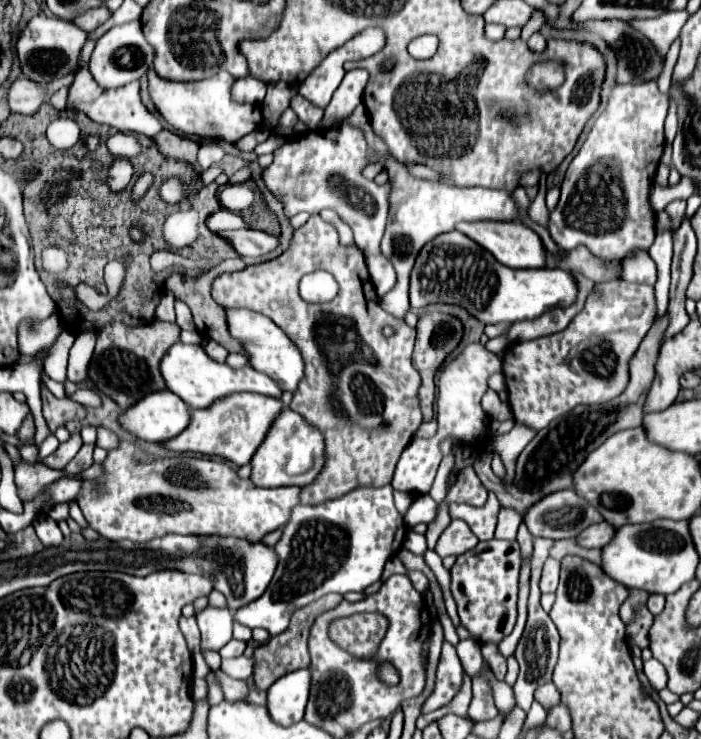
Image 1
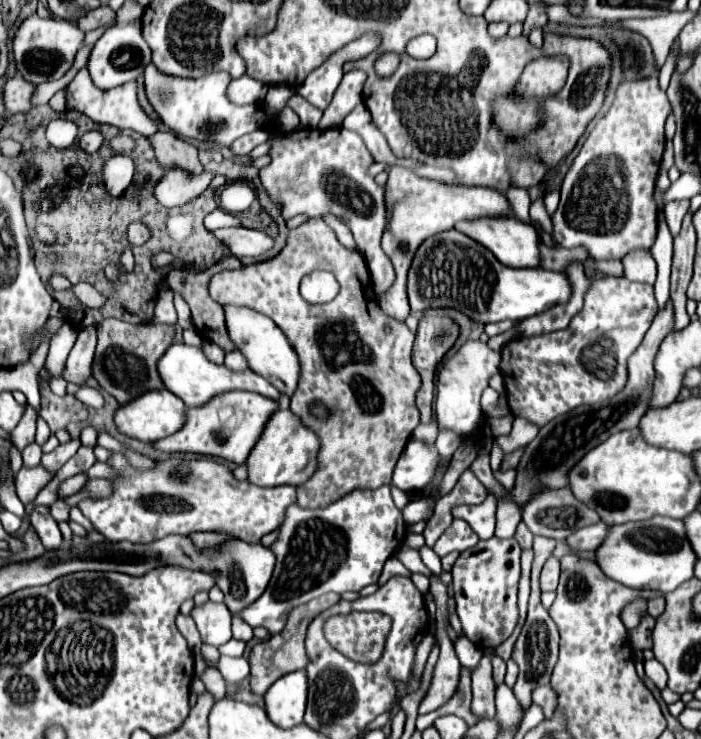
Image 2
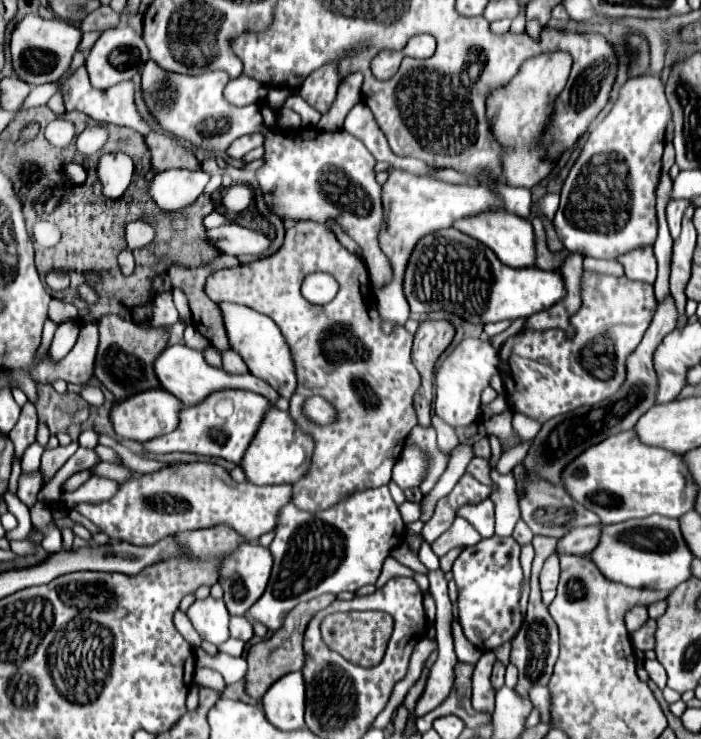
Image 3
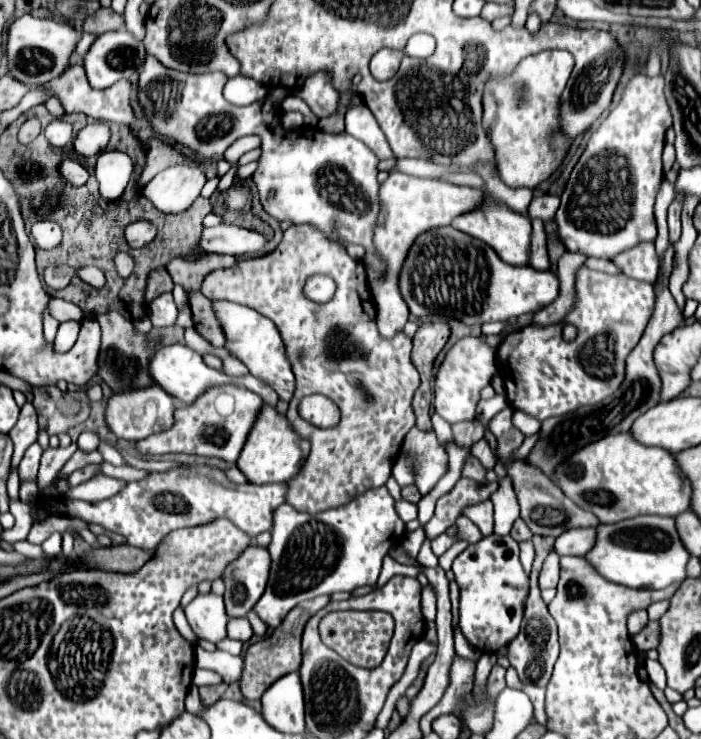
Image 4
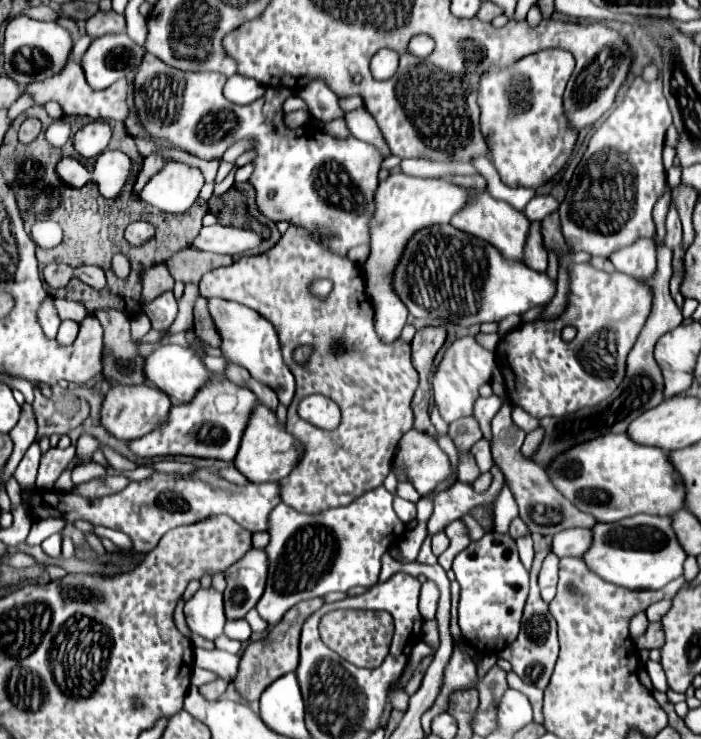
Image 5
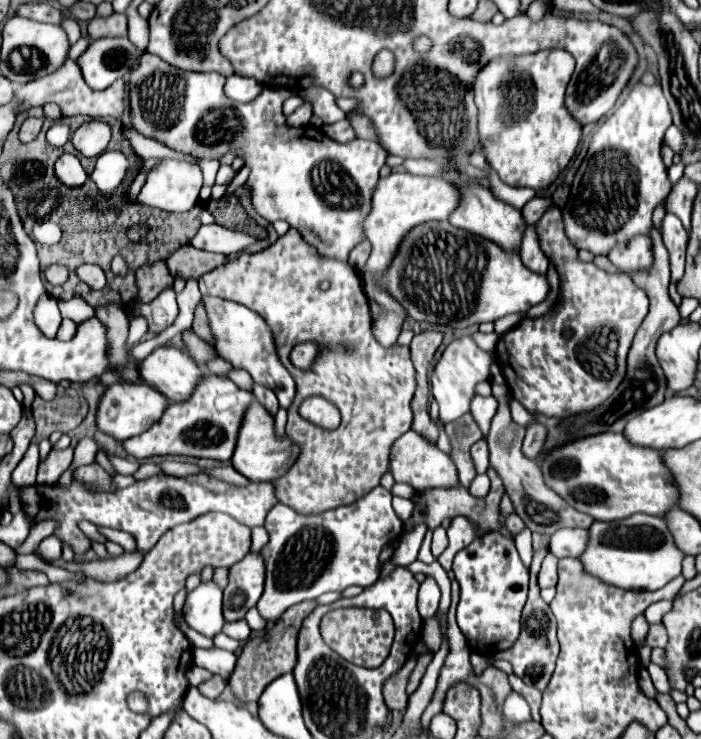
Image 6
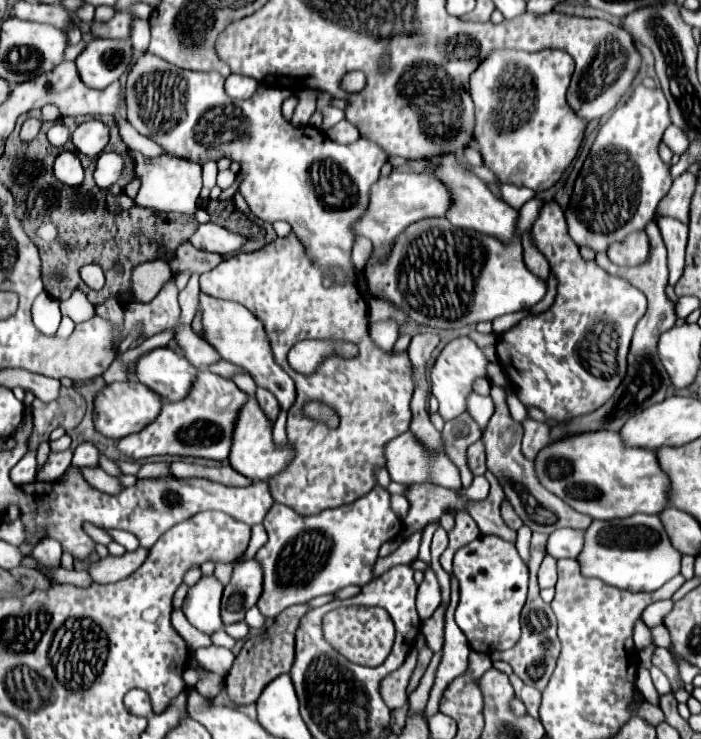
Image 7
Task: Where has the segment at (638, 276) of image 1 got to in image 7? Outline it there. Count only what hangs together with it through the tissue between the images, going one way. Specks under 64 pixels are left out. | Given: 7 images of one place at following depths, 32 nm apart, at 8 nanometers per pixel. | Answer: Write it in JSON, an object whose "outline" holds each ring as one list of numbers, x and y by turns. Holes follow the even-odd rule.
{"outline":[[634,232,620,240,618,244,610,244,608,258,618,266,638,266,648,258,648,236,646,232]]}

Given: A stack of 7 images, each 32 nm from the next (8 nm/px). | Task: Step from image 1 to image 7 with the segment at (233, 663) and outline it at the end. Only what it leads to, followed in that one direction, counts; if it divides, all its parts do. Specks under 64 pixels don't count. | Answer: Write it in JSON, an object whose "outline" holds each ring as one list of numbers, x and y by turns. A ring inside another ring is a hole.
{"outline":[[208,646,208,648,198,648,194,652,196,660,208,670,208,672,216,672,220,676,226,676,232,662,234,662,234,654,228,648,222,646]]}

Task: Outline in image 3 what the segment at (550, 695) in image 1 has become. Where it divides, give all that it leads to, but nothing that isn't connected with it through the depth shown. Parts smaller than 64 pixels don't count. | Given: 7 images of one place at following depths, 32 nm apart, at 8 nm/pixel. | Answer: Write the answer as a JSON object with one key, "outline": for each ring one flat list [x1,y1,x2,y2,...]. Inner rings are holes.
{"outline":[[534,686,528,690,528,696,534,704,534,708,540,712,540,722,548,722,550,714,548,714,548,688,546,686]]}

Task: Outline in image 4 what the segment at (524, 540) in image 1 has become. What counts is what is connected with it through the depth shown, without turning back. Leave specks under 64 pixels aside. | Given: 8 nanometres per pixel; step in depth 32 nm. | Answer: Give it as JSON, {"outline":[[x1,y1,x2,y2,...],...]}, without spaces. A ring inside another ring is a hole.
{"outline":[[518,518,518,520,512,524,510,536,512,536,516,542,520,542,520,540,528,540,528,538,532,538,532,532,530,532,530,528,524,524,524,520]]}

